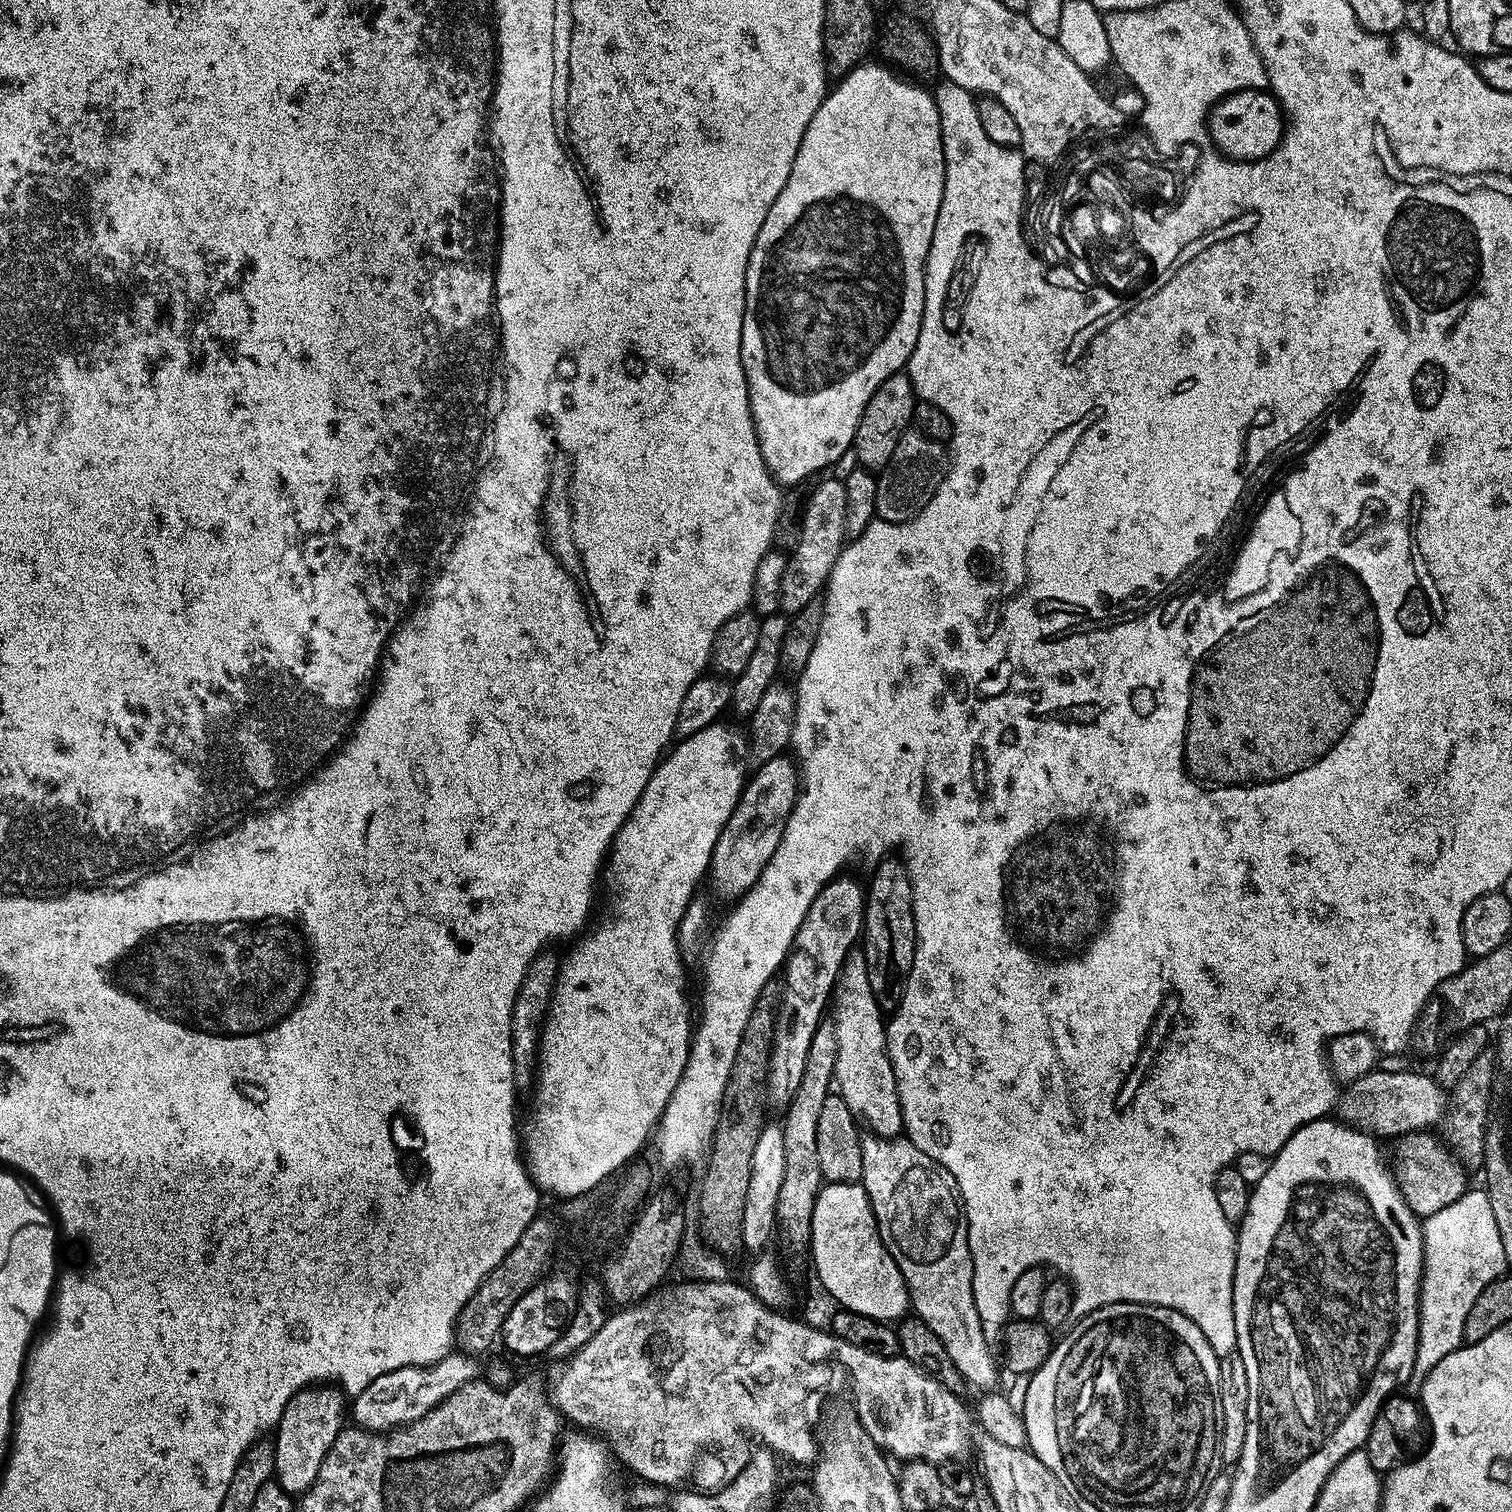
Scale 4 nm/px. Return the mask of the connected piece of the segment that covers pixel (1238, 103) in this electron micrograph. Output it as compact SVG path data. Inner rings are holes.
M1268 90L1235 92L1220 101L1208 117L1208 131L1217 149L1229 160L1251 162L1273 156L1284 140L1286 117L1276 97Z

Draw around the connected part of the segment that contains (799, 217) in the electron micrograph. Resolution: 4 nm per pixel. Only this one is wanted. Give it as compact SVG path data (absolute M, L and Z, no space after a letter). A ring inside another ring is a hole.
M865 62L859 68L855 68L853 72L843 77L837 83L840 85L837 88L835 85L829 91L828 97L824 99L824 105L818 110L818 114L814 114L814 118L810 122L810 130L806 130L806 138L802 142L802 150L798 150L798 158L794 162L794 170L790 174L790 182L786 182L786 190L782 190L782 194L778 194L778 202L774 202L770 214L766 214L766 226L762 226L762 234L758 234L758 242L754 246L752 257L750 258L750 266L748 267L748 297L746 298L746 318L744 319L744 329L742 330L742 362L744 363L746 378L748 379L748 393L750 394L750 402L752 403L752 417L756 422L756 433L760 438L762 452L766 458L769 470L772 471L772 477L781 486L795 486L811 481L813 479L811 476L815 472L820 472L823 468L828 468L831 464L838 463L847 452L849 455L853 451L856 443L856 431L862 422L862 414L866 410L870 398L874 398L874 394L880 389L882 382L886 382L886 378L890 378L894 374L907 369L908 361L911 360L914 350L918 346L918 338L922 330L922 322L924 321L924 277L928 266L928 255L934 242L934 230L938 226L938 214L942 210L944 175L946 174L944 139L942 138L942 130L940 129L940 115L938 114L935 95L931 91L927 92L926 89L919 88L916 85L919 83L913 82L911 79L901 78L891 67L885 66L883 63L880 63L881 65L872 63Z

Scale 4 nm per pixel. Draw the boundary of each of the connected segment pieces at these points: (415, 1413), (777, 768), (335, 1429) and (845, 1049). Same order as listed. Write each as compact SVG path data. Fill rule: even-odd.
M453 1354L428 1368L394 1370L366 1386L366 1390L362 1390L362 1394L351 1401L351 1419L352 1416L356 1419L353 1420L355 1427L377 1434L387 1434L396 1431L397 1428L405 1428L407 1424L422 1419L446 1398L462 1390L462 1386L477 1383L476 1364L477 1357Z
M787 755L780 756L755 771L726 830L718 840L710 876L724 896L740 898L757 886L786 836L787 824L802 790L799 765L789 758Z
M309 1386L293 1398L288 1409L282 1414L278 1431L274 1436L276 1445L275 1483L293 1498L303 1497L314 1487L318 1470L334 1442L345 1431L346 1396L343 1391L332 1386Z
M853 954L844 964L844 972L840 976L838 991L834 996L834 1023L838 1030L838 1066L835 1083L839 1095L849 1104L857 1121L869 1124L875 1135L885 1138L896 1138L905 1131L904 1111L900 1105L900 1091L896 1081L896 1071L892 1058L888 1055L888 1029L886 1016L880 1011L879 1002L870 986L870 973L867 970L867 958L864 954Z

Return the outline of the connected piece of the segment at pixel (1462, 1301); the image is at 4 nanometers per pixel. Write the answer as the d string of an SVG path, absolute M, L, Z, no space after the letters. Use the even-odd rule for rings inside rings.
M1469 1190L1454 1206L1446 1206L1442 1214L1434 1214L1423 1221L1424 1229L1424 1278L1420 1282L1420 1341L1414 1362L1414 1374L1406 1386L1409 1397L1421 1395L1433 1370L1450 1354L1465 1343L1466 1318L1474 1310L1474 1302L1482 1298L1482 1290L1509 1271L1506 1250L1502 1250L1502 1234L1498 1234L1498 1222L1494 1219L1494 1206L1490 1206L1487 1191Z

